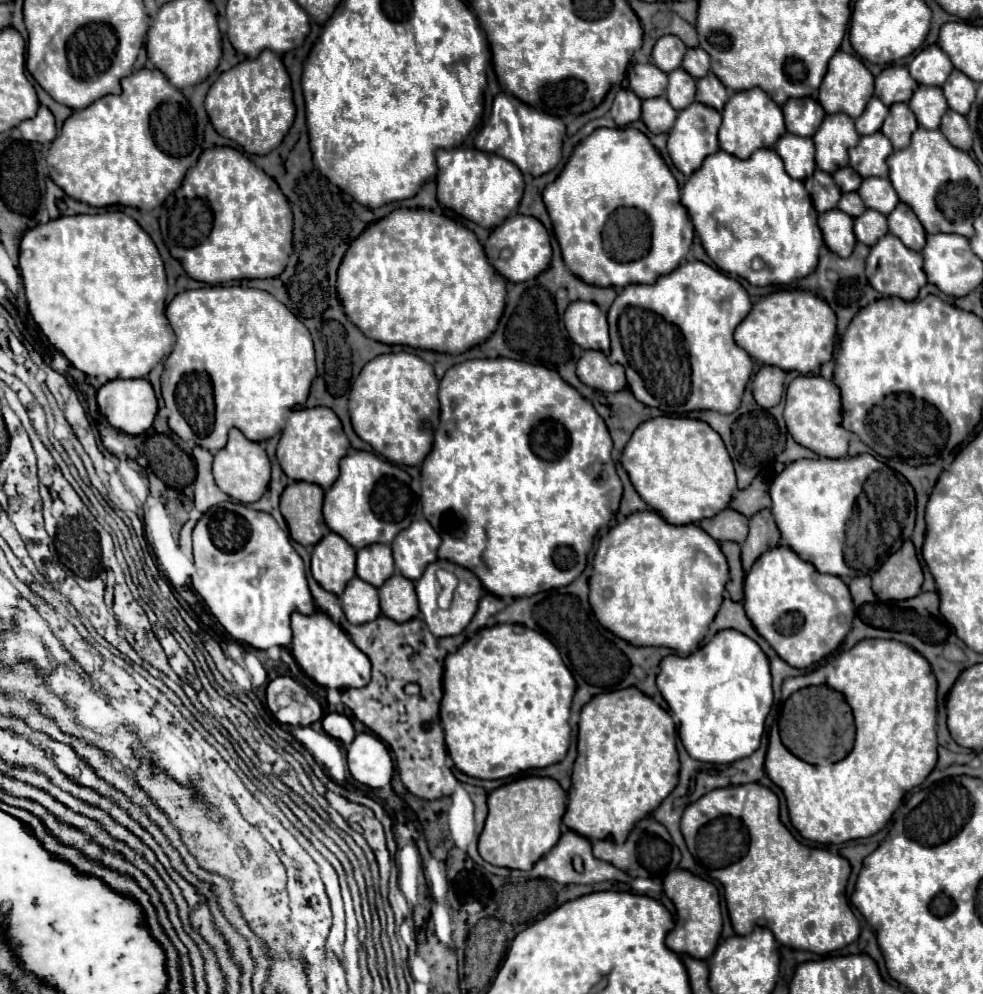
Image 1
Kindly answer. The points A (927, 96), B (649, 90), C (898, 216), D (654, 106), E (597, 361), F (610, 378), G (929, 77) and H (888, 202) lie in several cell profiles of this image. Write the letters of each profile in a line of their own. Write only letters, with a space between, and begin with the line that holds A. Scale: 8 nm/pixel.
A
B
C
D
E F
G
H

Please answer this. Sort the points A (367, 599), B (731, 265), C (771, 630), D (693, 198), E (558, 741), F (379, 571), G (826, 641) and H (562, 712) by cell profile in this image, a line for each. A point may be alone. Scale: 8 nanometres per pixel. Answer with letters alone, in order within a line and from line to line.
A
B D
C G
E H
F

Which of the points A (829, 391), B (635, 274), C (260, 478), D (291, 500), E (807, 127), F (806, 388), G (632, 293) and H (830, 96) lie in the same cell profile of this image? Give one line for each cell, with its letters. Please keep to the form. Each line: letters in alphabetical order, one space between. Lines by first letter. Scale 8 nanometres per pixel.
A F
B
C
D
E
G
H

